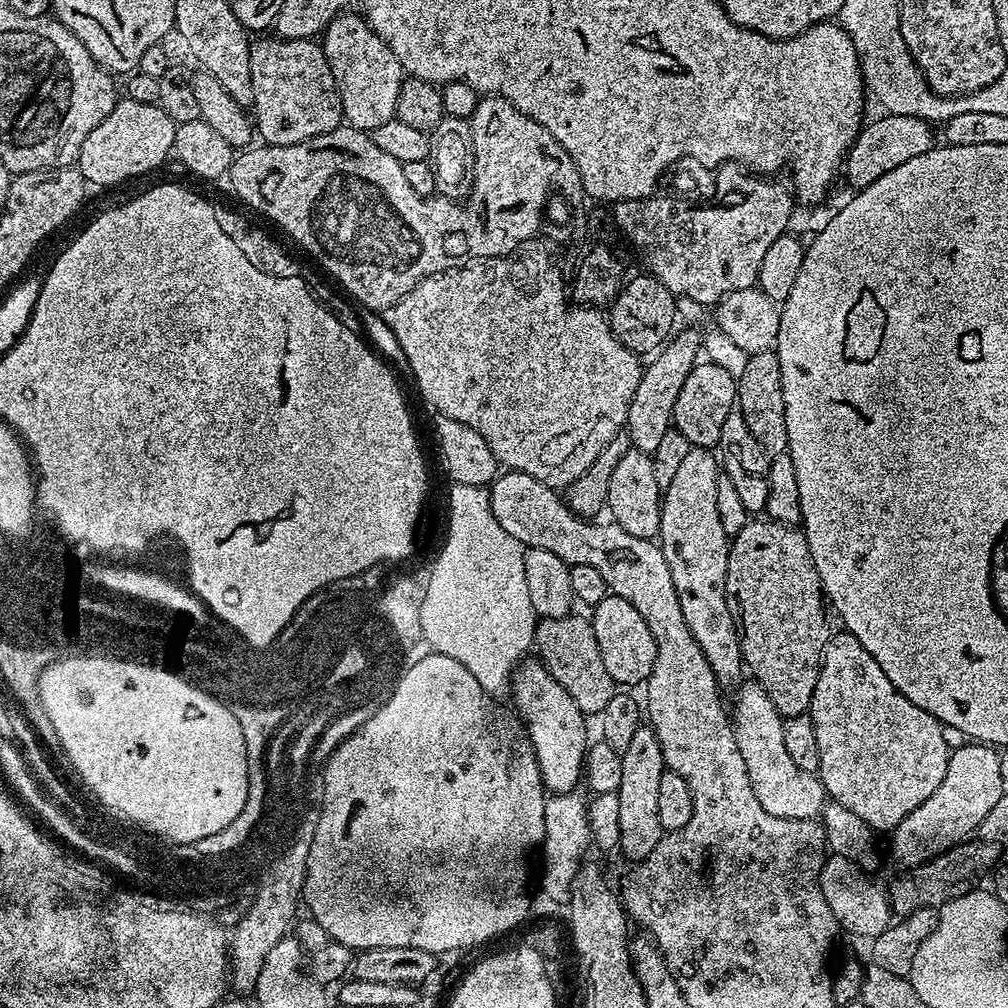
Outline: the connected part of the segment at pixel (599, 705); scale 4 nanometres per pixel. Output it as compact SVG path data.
M569 614L553 620L541 619L536 625L534 652L546 670L578 702L578 710L585 714L599 714L604 711L606 702L614 698L618 686L610 678L602 663L602 650L598 650L598 638L594 638L594 626L587 615Z

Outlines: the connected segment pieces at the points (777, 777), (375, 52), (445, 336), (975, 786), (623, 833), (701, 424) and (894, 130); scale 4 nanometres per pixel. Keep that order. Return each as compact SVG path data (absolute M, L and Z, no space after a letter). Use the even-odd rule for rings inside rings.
M747 683L739 685L740 697L736 700L736 712L734 708L730 719L732 733L738 742L738 754L742 754L746 774L750 774L754 798L758 798L766 814L791 820L816 820L823 813L826 803L826 793L819 775L798 770L798 765L786 751L786 742L782 742L785 717L780 715L774 702L770 702L760 684Z
M341 14L332 19L322 33L322 47L340 91L340 110L351 127L371 130L390 122L396 114L398 90L406 73L398 58L379 32L373 32L363 15Z
M460 267L451 268L433 276L427 276L425 280L418 282L418 286L410 290L410 294L403 296L391 308L386 319L392 327L392 336L396 339L396 344L400 347L400 352L404 355L413 378L416 379L416 388L420 391L420 396L433 408L431 410L433 413L454 418L454 422L466 422L466 426L478 430L478 434L486 438L486 446L490 446L497 465L513 472L530 474L530 478L538 478L538 482L548 484L557 490L564 490L590 467L606 444L627 425L630 402L634 398L634 390L638 390L642 363L640 364L641 357L637 353L616 341L615 336L612 335L612 325L608 323L605 313L599 307L571 308L568 305L569 297L561 288L556 288L554 284L548 284L548 288L546 286L542 288L544 290L540 290L540 296L526 302L526 308L498 308L498 306L492 306L494 310L478 308L480 304L476 302L476 296L474 296L470 270L463 272Z
M964 742L961 748L953 747L948 757L946 778L938 790L918 806L891 833L892 856L904 867L911 870L925 860L940 855L955 844L963 844L979 829L982 818L994 810L998 798L1006 795L1002 782L1002 769L998 767L1000 752L995 747L979 742Z
M641 726L622 754L622 786L618 786L619 851L624 852L628 862L639 862L658 846L664 835L662 822L658 822L658 785L666 771L662 758L662 746L650 726Z
M711 362L697 363L690 370L686 382L682 382L682 390L678 390L672 422L674 428L689 440L691 447L712 450L719 445L726 414L736 408L736 382L737 377L726 374L722 366Z
M880 114L877 120L870 120L861 127L855 142L850 146L847 158L844 159L842 176L843 179L848 179L852 190L870 186L870 182L878 182L882 174L902 166L902 162L910 162L910 158L918 158L918 154L926 154L934 146L933 125L927 120L891 114Z

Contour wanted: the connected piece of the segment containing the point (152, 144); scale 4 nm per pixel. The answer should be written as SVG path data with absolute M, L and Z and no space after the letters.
M117 99L114 110L110 110L110 114L90 130L90 138L82 142L78 161L80 172L89 185L101 184L104 188L144 176L173 155L176 126L159 104Z

